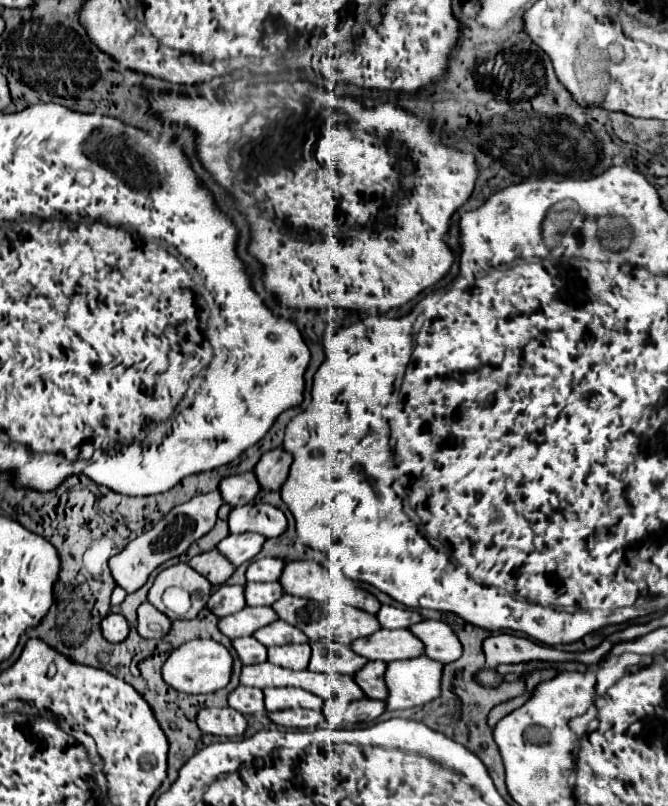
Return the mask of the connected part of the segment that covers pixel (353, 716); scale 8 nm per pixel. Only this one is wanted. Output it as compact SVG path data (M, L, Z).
M361 698L355 700L347 706L347 710L343 712L343 724L351 726L351 724L359 724L359 722L373 722L375 718L379 718L385 712L385 702L383 700L373 700L373 698Z

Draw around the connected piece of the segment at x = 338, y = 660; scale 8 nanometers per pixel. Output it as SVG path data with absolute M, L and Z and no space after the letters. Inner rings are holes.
M313 642L313 656L309 662L309 670L313 672L341 672L355 674L359 668L367 664L367 660L355 654L347 644L337 642ZM325 650L325 654L323 654Z

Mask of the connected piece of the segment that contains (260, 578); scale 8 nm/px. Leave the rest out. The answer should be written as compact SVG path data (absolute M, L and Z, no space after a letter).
M257 558L247 568L249 582L275 582L281 578L285 560L281 558Z

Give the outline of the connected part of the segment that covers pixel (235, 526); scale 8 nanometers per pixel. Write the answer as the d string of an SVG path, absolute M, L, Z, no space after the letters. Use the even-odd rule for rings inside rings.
M245 504L235 506L229 514L231 534L261 532L267 538L281 536L287 530L285 514L271 504Z

